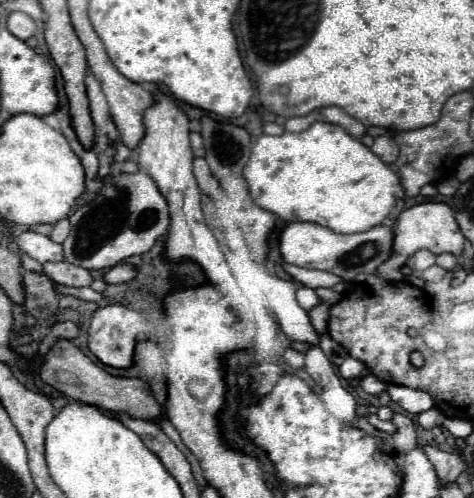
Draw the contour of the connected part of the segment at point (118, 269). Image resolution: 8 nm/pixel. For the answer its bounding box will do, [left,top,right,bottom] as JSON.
[104,262,136,284]

